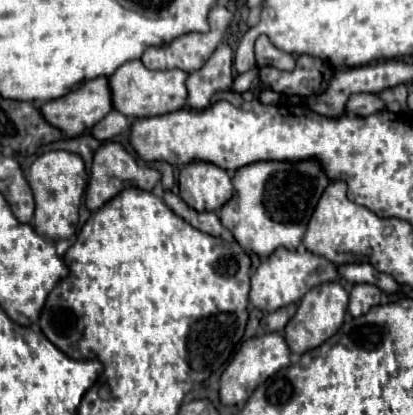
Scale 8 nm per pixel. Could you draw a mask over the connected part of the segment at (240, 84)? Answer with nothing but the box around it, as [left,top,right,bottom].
[233,64,259,92]

